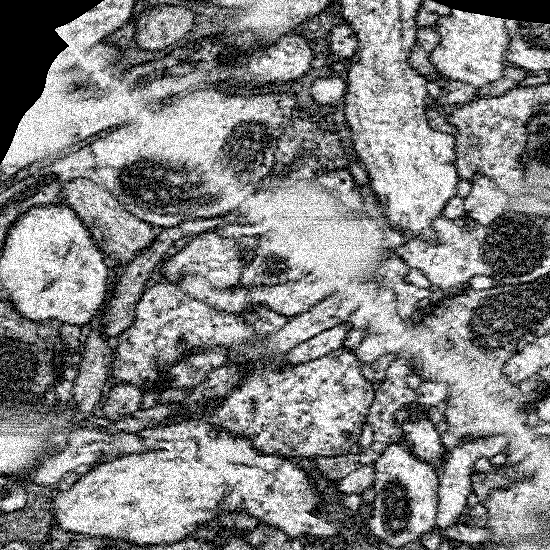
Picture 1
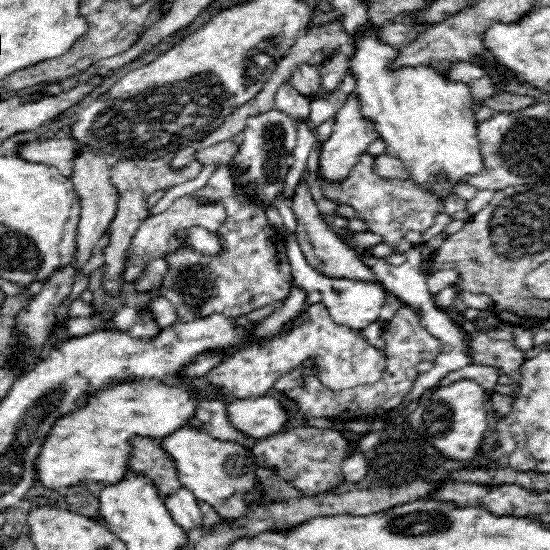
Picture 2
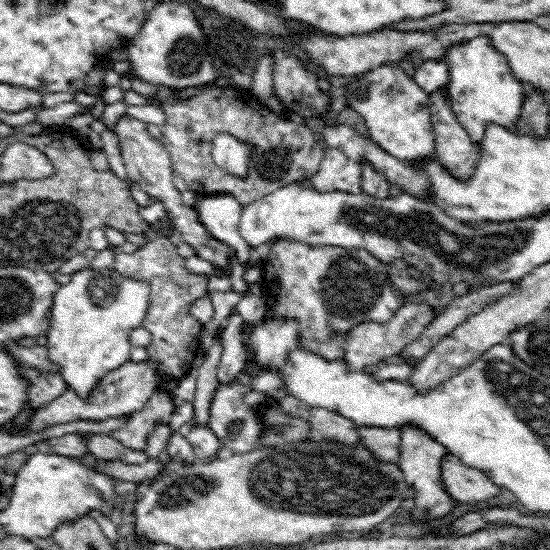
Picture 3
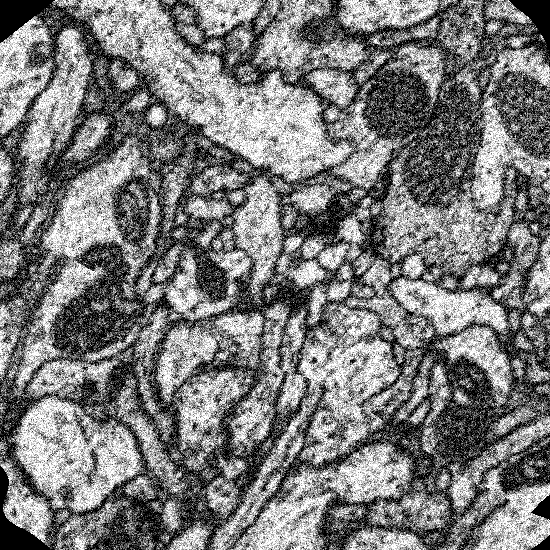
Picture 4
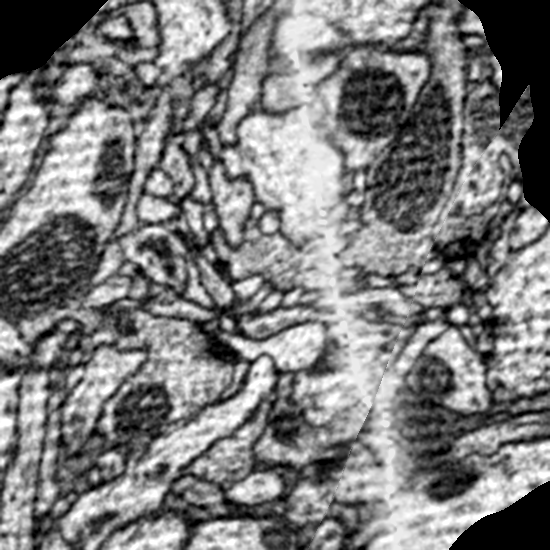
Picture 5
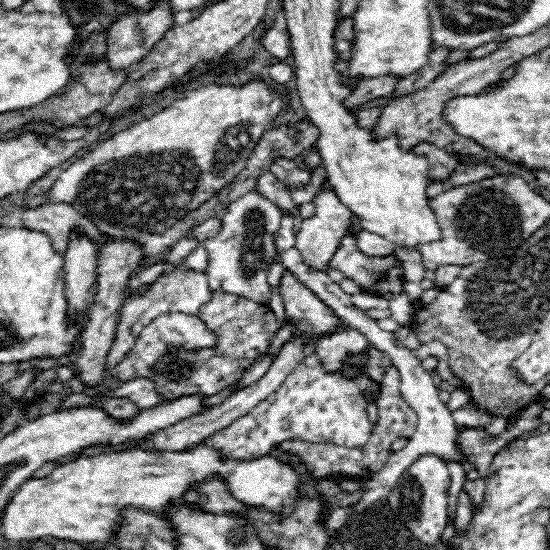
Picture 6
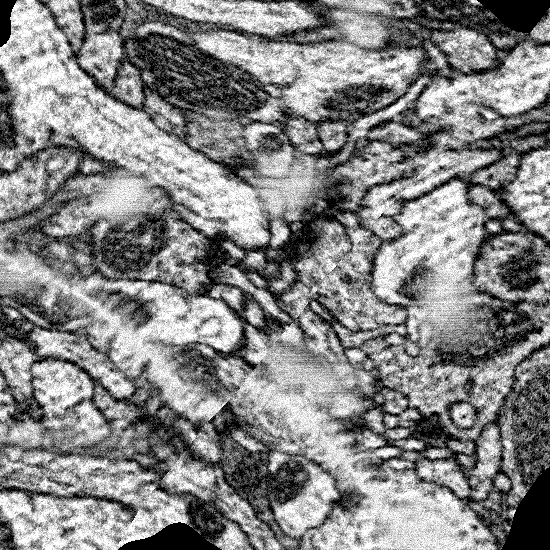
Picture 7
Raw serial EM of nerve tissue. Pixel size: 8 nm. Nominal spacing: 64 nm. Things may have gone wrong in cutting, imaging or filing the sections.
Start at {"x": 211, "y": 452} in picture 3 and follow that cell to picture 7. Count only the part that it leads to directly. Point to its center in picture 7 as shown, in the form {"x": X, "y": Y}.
{"x": 302, "y": 134}

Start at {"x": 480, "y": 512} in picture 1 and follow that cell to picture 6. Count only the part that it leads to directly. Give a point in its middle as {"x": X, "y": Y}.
{"x": 476, "y": 490}

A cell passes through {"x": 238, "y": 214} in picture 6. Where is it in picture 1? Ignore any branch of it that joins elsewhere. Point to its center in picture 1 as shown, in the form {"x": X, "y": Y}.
{"x": 279, "y": 258}

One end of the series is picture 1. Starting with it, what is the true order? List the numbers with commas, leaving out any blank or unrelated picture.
1, 4, 6, 2, 5, 3, 7

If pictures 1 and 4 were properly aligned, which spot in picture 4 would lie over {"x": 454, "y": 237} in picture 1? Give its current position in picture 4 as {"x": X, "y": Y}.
{"x": 346, "y": 138}

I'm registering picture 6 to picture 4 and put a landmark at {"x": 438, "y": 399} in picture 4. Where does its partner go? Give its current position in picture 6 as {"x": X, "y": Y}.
{"x": 379, "y": 489}

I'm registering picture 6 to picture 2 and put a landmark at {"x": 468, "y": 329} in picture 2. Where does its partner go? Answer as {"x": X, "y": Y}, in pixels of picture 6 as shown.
{"x": 447, "y": 410}

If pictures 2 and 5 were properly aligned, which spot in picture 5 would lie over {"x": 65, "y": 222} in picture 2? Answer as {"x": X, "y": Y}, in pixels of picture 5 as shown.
{"x": 4, "y": 415}

